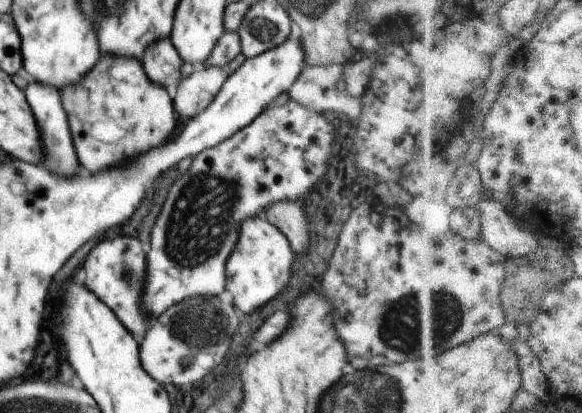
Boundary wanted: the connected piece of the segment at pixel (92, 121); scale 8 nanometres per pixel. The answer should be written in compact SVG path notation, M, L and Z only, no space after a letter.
M101 54L101 61L75 87L61 90L79 163L91 173L119 167L125 159L163 145L177 127L178 115L164 87L154 84L141 63Z

